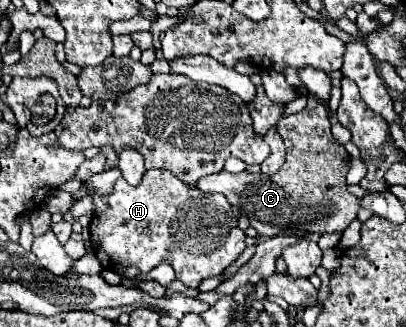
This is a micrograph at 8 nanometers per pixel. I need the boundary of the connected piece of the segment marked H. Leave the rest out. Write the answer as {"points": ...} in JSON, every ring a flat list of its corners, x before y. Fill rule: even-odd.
{"points":[[151,169,137,187,119,177,109,195,93,195,93,205,95,213,89,223,93,251,105,269,113,269,121,277,145,275,157,265,169,263,183,285,197,287,203,279,221,275,245,249,245,233,237,227,229,201,221,193,205,193,185,185,173,173]]}

